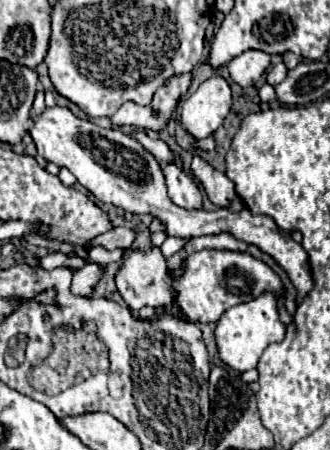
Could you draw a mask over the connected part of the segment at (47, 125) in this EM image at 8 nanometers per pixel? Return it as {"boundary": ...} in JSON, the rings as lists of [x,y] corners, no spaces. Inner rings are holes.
{"boundary":[[[52,106],[46,108],[42,114],[36,114],[34,126],[28,132],[42,158],[58,166],[66,166],[78,178],[78,182],[86,190],[90,190],[98,200],[106,204],[114,204],[132,214],[156,216],[158,220],[164,222],[168,236],[196,238],[206,234],[228,232],[238,240],[258,246],[262,252],[270,254],[288,274],[290,282],[296,288],[296,304],[302,304],[306,292],[310,292],[310,288],[314,286],[310,276],[308,256],[304,248],[290,238],[290,232],[280,230],[274,224],[274,220],[270,220],[268,216],[250,214],[248,208],[242,208],[240,212],[230,212],[226,208],[206,212],[206,210],[184,210],[176,206],[166,194],[160,164],[132,136],[122,134],[116,128],[100,128],[90,120],[82,120],[66,106]]]}

